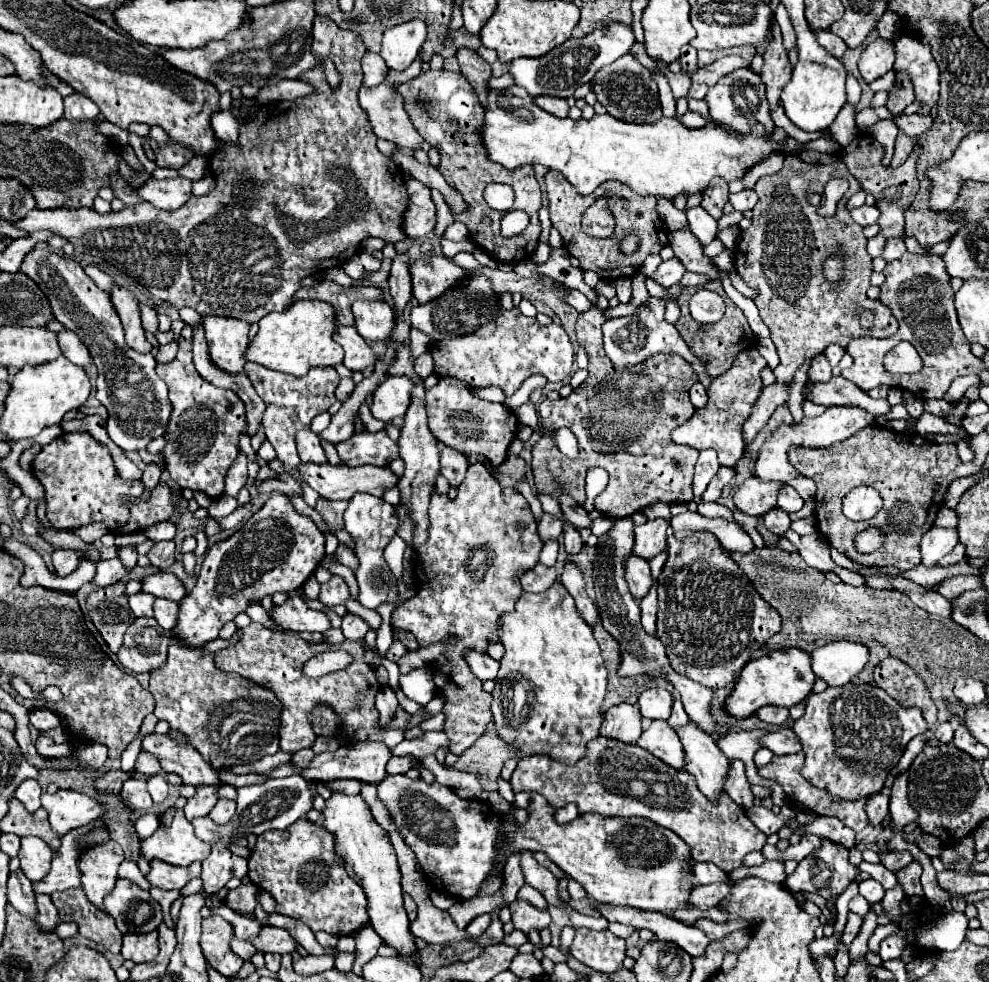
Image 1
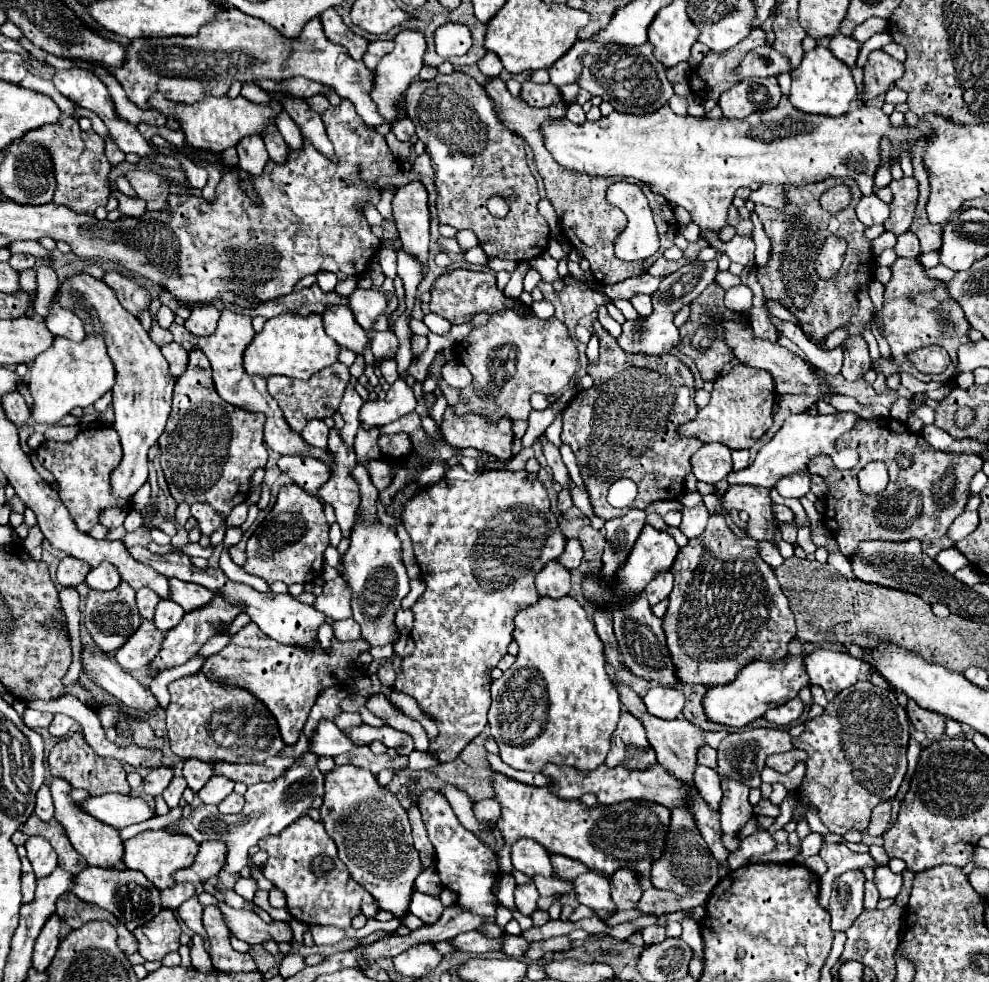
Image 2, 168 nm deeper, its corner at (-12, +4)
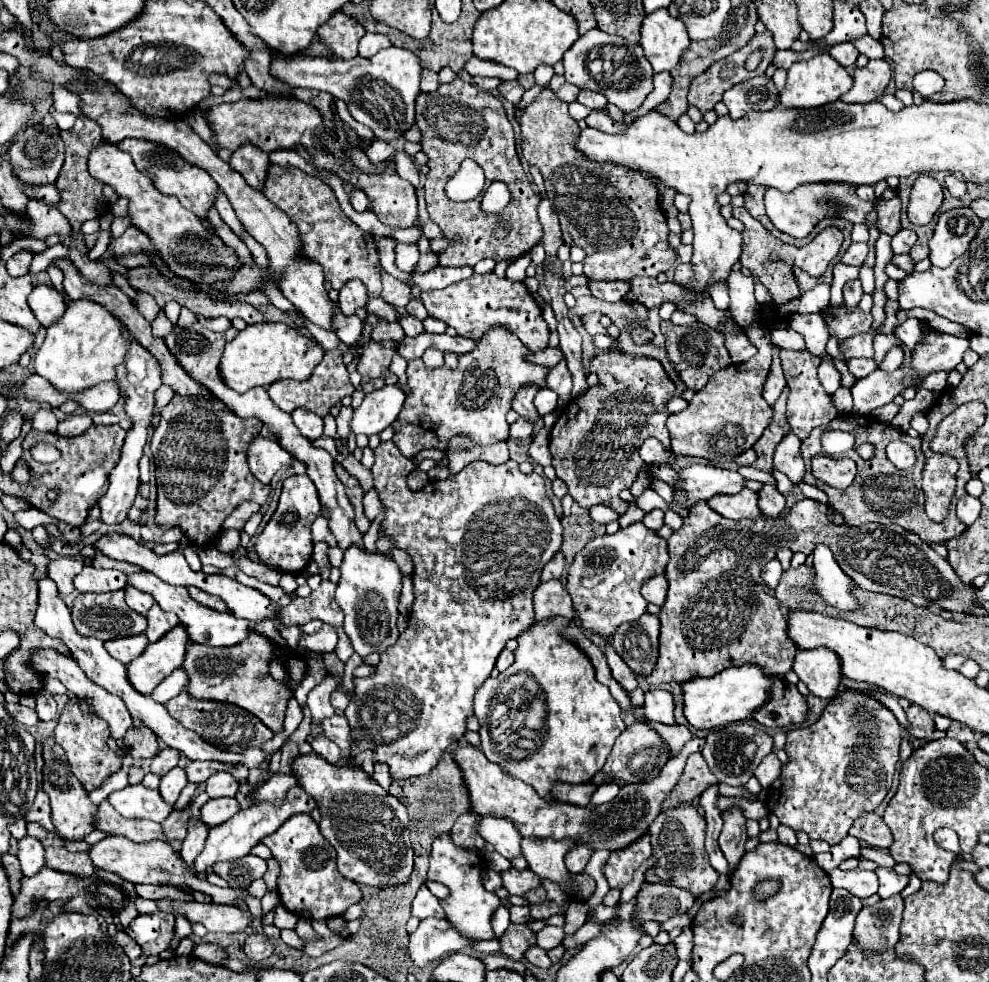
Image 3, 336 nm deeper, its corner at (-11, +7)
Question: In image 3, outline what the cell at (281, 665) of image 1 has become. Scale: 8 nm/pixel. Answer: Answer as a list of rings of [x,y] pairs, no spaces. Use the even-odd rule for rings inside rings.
[[[250,630],[246,640],[234,646],[202,646],[202,644],[190,644],[186,650],[186,660],[182,664],[190,676],[188,692],[194,698],[200,700],[220,700],[230,704],[240,704],[240,708],[246,708],[254,716],[258,716],[268,728],[272,728],[274,734],[280,734],[284,730],[284,716],[288,708],[288,700],[294,692],[294,688],[300,684],[300,680],[308,672],[308,664],[302,656],[296,656],[290,648],[278,648],[270,638],[258,634],[256,630]],[[276,654],[282,654],[286,660],[286,672],[288,672],[288,684],[278,682],[270,676],[270,662]]]

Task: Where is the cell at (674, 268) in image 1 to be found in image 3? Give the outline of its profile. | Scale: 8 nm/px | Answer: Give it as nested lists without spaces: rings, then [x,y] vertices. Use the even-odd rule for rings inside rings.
[[[614,280],[614,282],[590,282],[592,296],[606,302],[620,302],[630,292],[630,282]]]

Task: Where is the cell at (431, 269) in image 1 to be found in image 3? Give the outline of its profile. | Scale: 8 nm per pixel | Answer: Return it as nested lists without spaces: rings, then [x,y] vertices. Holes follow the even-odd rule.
[[[494,272],[472,274],[470,278],[454,282],[442,290],[422,292],[420,298],[430,316],[444,320],[464,338],[478,340],[490,326],[502,324],[520,336],[520,340],[532,350],[544,350],[548,346],[550,330],[542,318],[542,310],[526,290],[524,282],[510,282],[508,278],[498,278]]]

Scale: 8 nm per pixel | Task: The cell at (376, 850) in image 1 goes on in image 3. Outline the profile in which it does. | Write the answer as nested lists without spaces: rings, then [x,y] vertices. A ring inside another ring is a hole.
[[[318,754],[298,756],[290,762],[300,786],[316,800],[322,814],[320,832],[338,854],[338,870],[356,884],[396,888],[410,880],[414,850],[410,846],[410,816],[406,806],[388,794],[362,768],[334,766]],[[390,810],[390,812],[380,812]]]

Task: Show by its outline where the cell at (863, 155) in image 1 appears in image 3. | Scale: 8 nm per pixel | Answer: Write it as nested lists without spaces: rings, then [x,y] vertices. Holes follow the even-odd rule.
[[[894,196],[892,200],[880,200],[878,202],[878,230],[894,236],[902,224],[900,224],[900,210],[902,210],[902,200]]]

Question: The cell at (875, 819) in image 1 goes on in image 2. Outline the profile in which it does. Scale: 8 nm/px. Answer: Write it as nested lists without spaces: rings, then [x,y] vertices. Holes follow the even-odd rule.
[[[885,801],[885,803],[879,803],[879,807],[873,809],[871,813],[871,821],[869,821],[869,835],[871,837],[883,837],[887,825],[889,825],[889,817],[891,817],[891,803]]]

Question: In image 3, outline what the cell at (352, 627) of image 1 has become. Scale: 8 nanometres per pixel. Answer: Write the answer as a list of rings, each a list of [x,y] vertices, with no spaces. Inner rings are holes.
[[[324,624],[316,634],[302,634],[302,648],[312,652],[334,652],[338,642],[338,632],[332,624]]]

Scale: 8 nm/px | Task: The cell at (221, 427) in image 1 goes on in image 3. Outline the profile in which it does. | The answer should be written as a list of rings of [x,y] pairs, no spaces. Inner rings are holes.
[[[174,396],[160,412],[160,424],[154,428],[150,450],[156,464],[156,482],[158,482],[158,508],[156,524],[160,526],[180,526],[190,542],[198,546],[210,546],[216,534],[222,530],[226,516],[244,500],[256,500],[264,504],[268,498],[268,484],[262,484],[248,468],[248,448],[254,438],[260,436],[262,422],[242,420],[226,408],[216,396],[212,398],[192,398],[192,396]]]

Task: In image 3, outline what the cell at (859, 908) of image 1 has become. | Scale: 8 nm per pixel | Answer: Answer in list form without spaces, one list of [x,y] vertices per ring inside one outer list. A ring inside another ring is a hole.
[[[834,868],[828,872],[828,876],[833,888],[846,888],[858,898],[868,898],[878,892],[878,878],[874,872]]]

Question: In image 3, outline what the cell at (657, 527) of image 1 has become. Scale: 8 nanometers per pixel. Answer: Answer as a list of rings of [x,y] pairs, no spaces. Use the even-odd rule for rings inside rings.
[[[642,522],[630,524],[628,528],[620,528],[612,536],[596,536],[594,540],[590,540],[590,544],[586,544],[586,548],[578,552],[578,556],[574,558],[566,576],[566,582],[568,582],[566,590],[576,606],[582,626],[596,632],[602,638],[608,638],[610,634],[616,632],[620,624],[638,620],[646,612],[646,604],[648,604],[640,594],[640,586],[648,578],[664,574],[666,564],[668,564],[668,542],[662,536],[658,536],[656,530],[646,528]]]

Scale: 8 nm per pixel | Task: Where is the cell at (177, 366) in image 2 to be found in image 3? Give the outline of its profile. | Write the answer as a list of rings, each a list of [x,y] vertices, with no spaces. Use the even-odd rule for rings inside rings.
[[[162,384],[160,388],[158,388],[158,392],[156,392],[156,396],[158,396],[158,412],[172,400],[172,396],[174,396],[174,390],[170,388],[170,386],[166,386],[166,384]]]

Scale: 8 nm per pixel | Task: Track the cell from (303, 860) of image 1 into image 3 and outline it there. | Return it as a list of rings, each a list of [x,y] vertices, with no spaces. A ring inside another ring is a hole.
[[[298,814],[286,820],[274,834],[268,834],[262,844],[272,850],[280,864],[278,894],[282,904],[304,920],[330,920],[342,916],[350,904],[362,900],[362,890],[356,882],[346,880],[336,868],[336,852],[318,830],[310,814]]]

